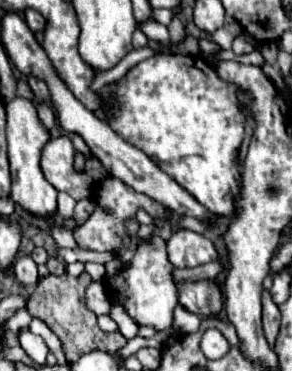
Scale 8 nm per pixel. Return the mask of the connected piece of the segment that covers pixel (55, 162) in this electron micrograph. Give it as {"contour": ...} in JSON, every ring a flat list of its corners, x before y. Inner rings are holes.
{"contour":[[68,136,52,138,42,150,42,172,58,192,66,192,74,200,84,200,92,194,94,180,74,168,74,152]]}

